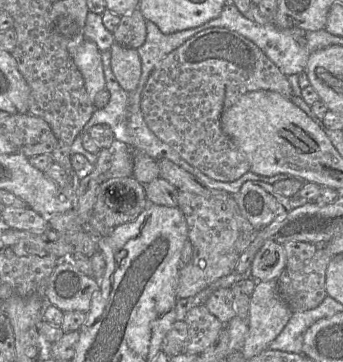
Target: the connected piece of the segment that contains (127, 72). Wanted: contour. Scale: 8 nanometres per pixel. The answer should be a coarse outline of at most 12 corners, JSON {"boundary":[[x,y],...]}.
{"boundary":[[114,42],[111,69],[123,90],[134,91],[141,76],[137,49]]}

